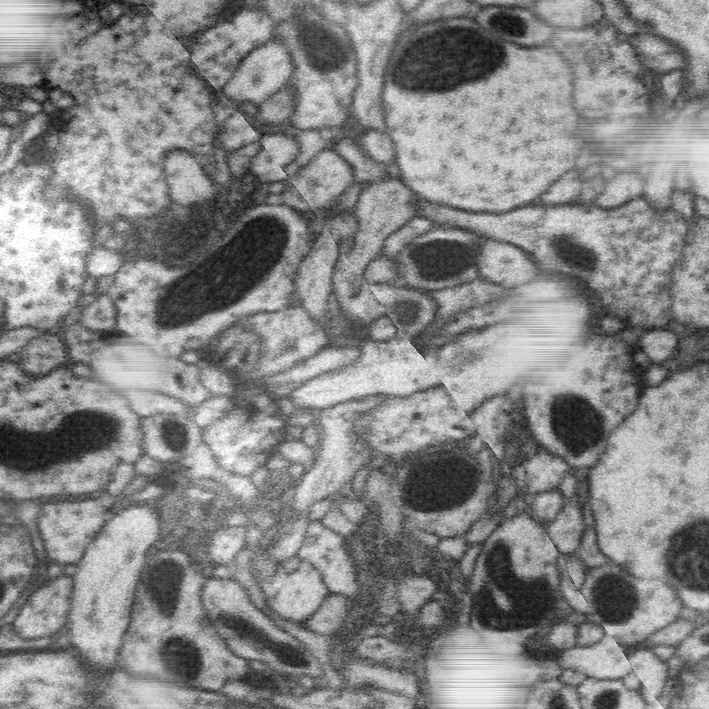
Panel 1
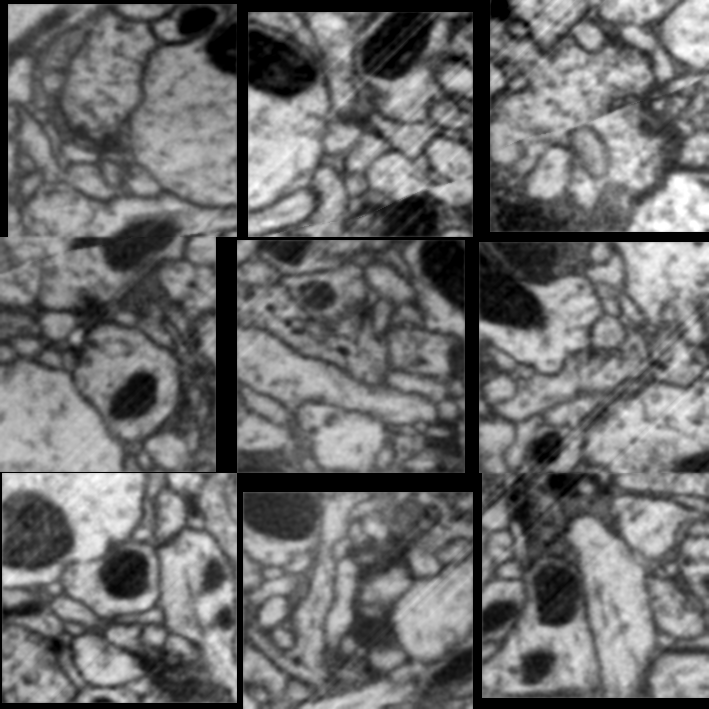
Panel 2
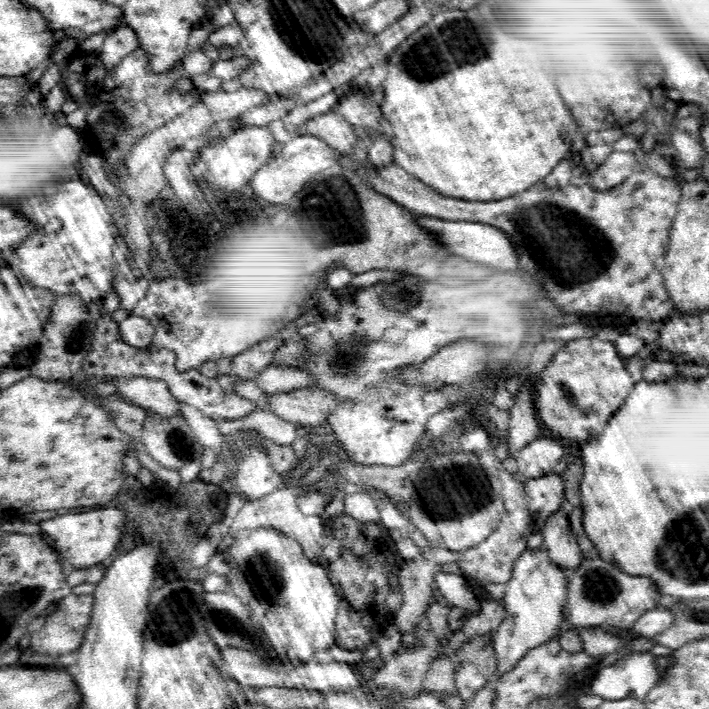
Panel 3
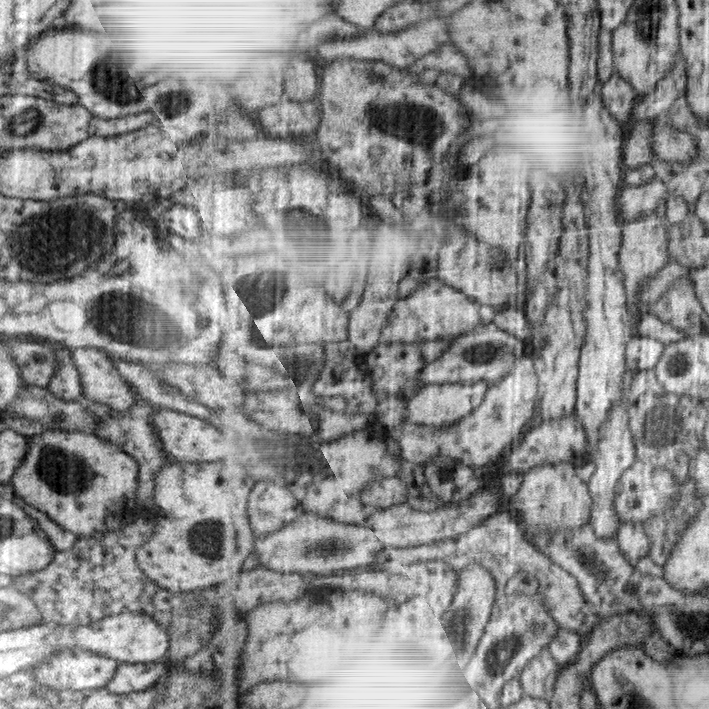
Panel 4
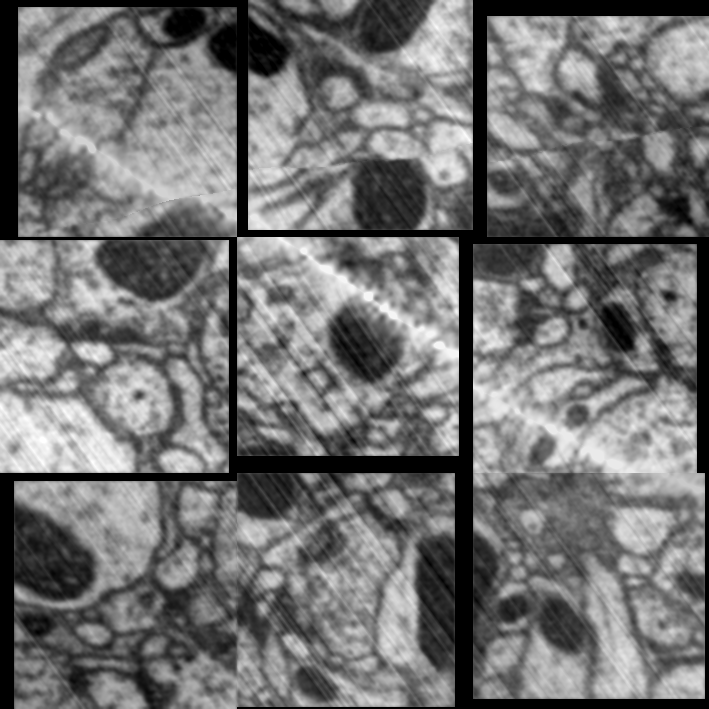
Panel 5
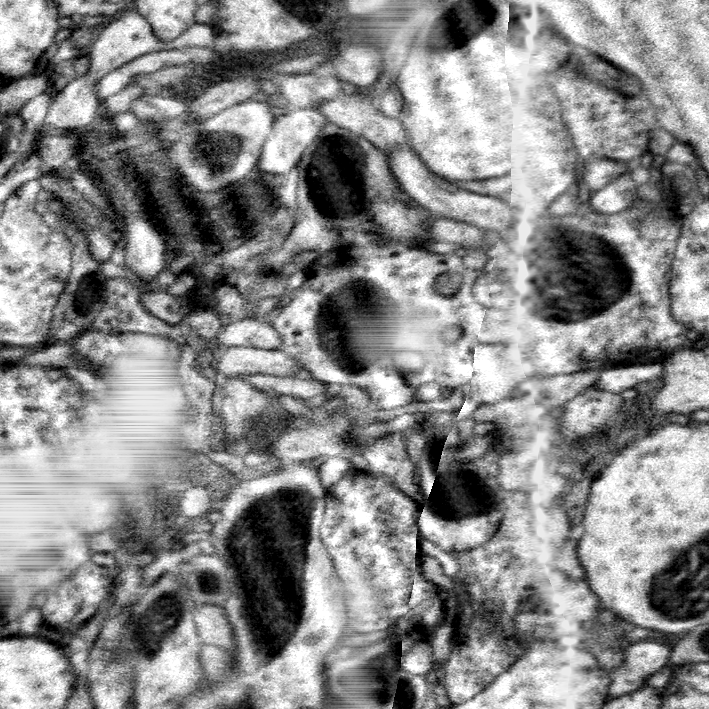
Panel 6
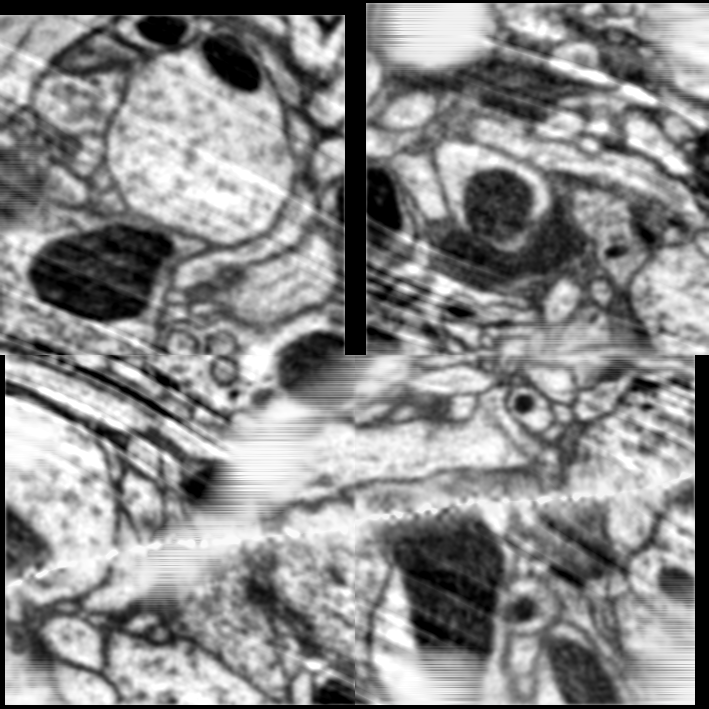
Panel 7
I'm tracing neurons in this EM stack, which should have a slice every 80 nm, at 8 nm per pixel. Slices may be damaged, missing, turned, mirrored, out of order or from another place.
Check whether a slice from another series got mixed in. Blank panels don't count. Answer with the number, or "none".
4

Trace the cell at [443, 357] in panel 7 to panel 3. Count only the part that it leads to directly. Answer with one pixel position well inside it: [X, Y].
[274, 380]

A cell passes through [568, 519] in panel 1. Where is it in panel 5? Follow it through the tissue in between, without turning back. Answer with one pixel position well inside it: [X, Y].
[182, 568]

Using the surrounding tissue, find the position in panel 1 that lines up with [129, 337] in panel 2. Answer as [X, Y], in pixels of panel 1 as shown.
[585, 359]

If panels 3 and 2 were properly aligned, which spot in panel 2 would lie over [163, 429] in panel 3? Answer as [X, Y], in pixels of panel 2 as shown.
[567, 429]

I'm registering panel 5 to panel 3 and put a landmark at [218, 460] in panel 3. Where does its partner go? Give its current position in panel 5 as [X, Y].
[501, 470]

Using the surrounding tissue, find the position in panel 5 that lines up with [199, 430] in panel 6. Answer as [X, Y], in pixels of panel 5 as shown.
[522, 469]

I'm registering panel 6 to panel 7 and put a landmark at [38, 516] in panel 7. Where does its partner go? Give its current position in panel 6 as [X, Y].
[664, 553]

